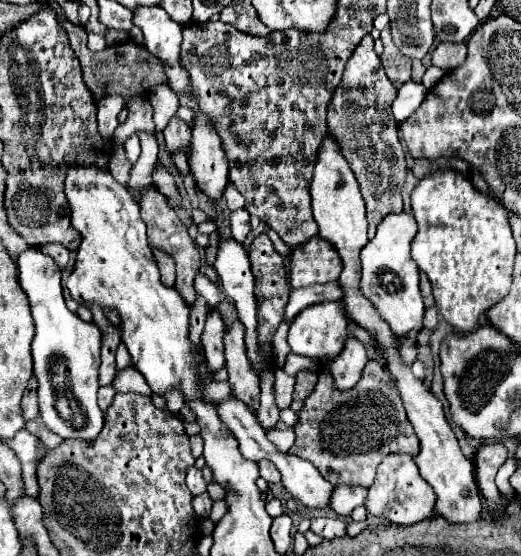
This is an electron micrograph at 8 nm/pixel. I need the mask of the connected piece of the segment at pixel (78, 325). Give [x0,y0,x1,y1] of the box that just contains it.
[17,248,103,440]

